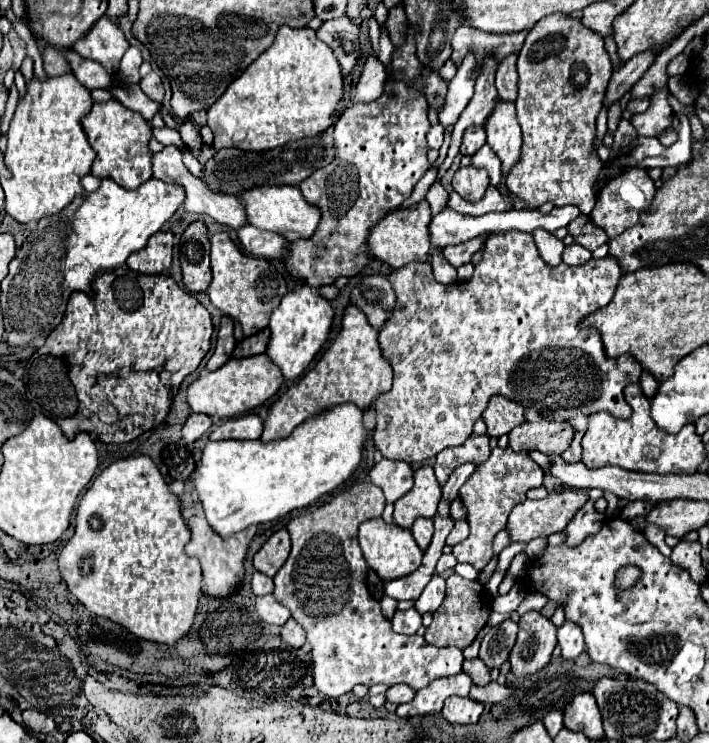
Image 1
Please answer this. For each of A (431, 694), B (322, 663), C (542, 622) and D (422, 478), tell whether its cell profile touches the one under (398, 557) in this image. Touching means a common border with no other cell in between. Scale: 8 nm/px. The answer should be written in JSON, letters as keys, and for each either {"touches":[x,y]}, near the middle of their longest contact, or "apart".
{"A":"apart","B":{"touches":[359,542]},"C":"apart","D":{"touches":[401,526]}}

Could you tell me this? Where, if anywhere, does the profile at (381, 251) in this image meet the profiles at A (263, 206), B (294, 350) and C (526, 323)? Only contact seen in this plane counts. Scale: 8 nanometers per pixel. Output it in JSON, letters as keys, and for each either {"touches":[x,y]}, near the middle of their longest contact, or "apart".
{"A":"apart","B":"apart","C":{"touches":[408,263]}}

